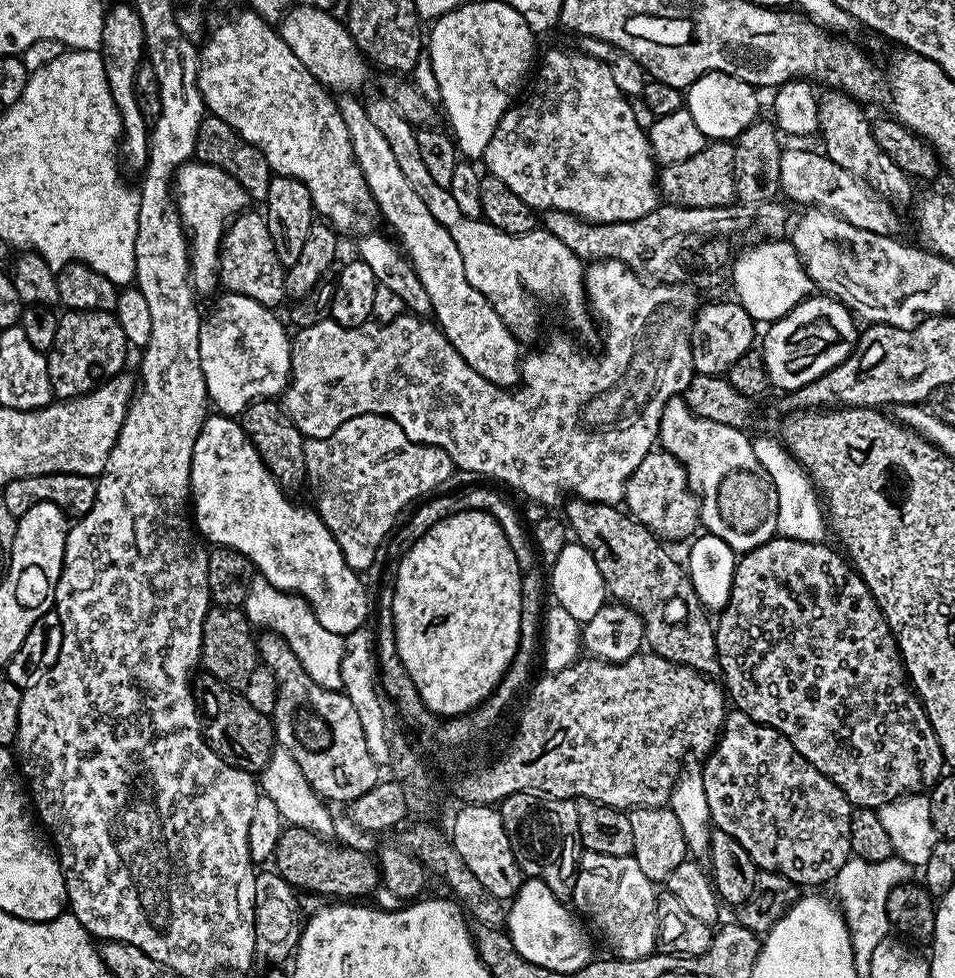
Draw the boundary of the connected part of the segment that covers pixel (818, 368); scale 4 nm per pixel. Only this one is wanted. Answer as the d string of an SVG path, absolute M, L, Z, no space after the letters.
M815 294L809 300L804 300L801 304L796 304L777 324L772 324L768 328L768 333L763 333L762 351L768 379L773 385L784 388L785 393L796 392L802 386L814 382L822 374L834 370L843 362L852 351L856 348L858 339L858 320L853 313L848 311L845 304L827 294Z

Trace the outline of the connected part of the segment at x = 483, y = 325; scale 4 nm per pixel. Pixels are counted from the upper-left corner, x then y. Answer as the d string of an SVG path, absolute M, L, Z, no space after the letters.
M344 94L338 100L340 113L350 134L354 158L366 178L373 205L378 212L380 208L385 222L392 227L391 235L406 253L412 269L426 288L435 323L450 346L454 346L454 350L458 350L458 354L462 354L465 362L478 370L486 382L497 384L499 388L515 389L522 380L522 351L516 345L519 344L517 337L504 325L502 318L498 318L488 299L478 294L470 282L466 282L462 254L458 254L458 246L454 238L450 238L450 230L446 230L446 226L442 226L442 222L438 222L430 210L426 210L426 202L418 198L414 186L410 186L402 175L402 169L394 159L386 138L382 138L374 122L370 122L367 107L356 99L355 95Z

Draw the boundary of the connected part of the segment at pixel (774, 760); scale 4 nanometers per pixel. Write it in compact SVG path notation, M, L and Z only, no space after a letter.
M739 710L729 711L725 715L724 728L727 730L721 731L715 748L707 753L705 760L708 761L705 762L704 768L702 767L706 802L710 806L713 825L719 831L730 834L734 838L734 842L738 842L738 846L742 846L742 850L746 850L746 854L750 854L750 858L756 863L757 869L784 875L790 882L799 886L805 886L805 884L824 884L827 880L828 883L835 881L838 870L842 870L844 863L852 856L850 818L854 811L854 805L848 801L846 794L840 787L834 782L830 782L830 778L823 776L810 762L806 762L806 758L802 758L802 754L798 754L798 750L794 750L794 746L778 729L771 728L765 724L757 724L745 712Z

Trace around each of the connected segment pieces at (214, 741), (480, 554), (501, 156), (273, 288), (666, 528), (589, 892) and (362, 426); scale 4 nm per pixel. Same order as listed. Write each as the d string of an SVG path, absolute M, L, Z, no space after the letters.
M200 674L194 680L194 695L196 697L196 710L200 713L200 731L204 734L204 741L211 746L214 754L222 758L230 766L238 770L258 774L270 762L270 754L276 744L276 734L272 727L272 721L264 716L250 702L246 702L243 691L227 688L221 680L207 674Z
M465 510L445 520L439 520L422 538L418 538L410 546L408 552L399 557L400 565L396 568L396 589L392 592L392 616L390 622L396 631L396 649L402 658L402 666L406 666L406 674L414 682L422 702L431 712L440 718L451 718L471 713L480 707L504 679L512 659L516 657L516 648L520 644L520 619L522 618L522 590L520 589L520 567L514 550L510 550L510 542L498 526L498 522L489 512Z
M560 48L550 49L542 60L543 56L532 93L505 112L494 130L494 138L490 138L490 146L486 146L482 164L488 167L487 175L502 178L522 202L541 213L565 212L591 224L613 224L653 212L658 207L658 164L648 145L645 125L640 125L632 109L633 101L618 90L610 66L587 52L563 52Z
M245 210L235 217L225 228L221 254L219 256L219 283L232 293L253 298L259 304L275 309L276 304L284 302L285 274L284 264L278 261L274 250L274 238L270 235L267 219L253 210Z
M653 450L642 458L638 470L626 482L622 504L628 515L648 527L661 541L687 541L697 531L698 500L688 486L688 471L669 452Z
M581 851L578 856L578 871L576 885L572 891L571 903L576 904L575 911L585 916L594 927L600 931L602 939L608 943L608 948L613 957L618 960L634 960L646 958L657 951L658 918L656 917L657 885L642 870L638 870L638 862L630 856L607 856Z
M362 414L350 418L342 422L342 426L338 426L338 430L330 434L330 438L305 439L304 457L308 471L307 483L310 488L312 484L312 492L316 495L315 511L320 513L324 525L334 534L346 562L357 574L363 574L373 567L372 563L380 552L384 535L386 540L389 533L397 527L396 519L399 518L400 511L407 504L415 505L421 498L435 493L439 489L436 487L446 483L454 473L452 459L446 454L446 450L432 448L429 444L416 444L406 438L398 422L394 422L389 416L378 414Z

